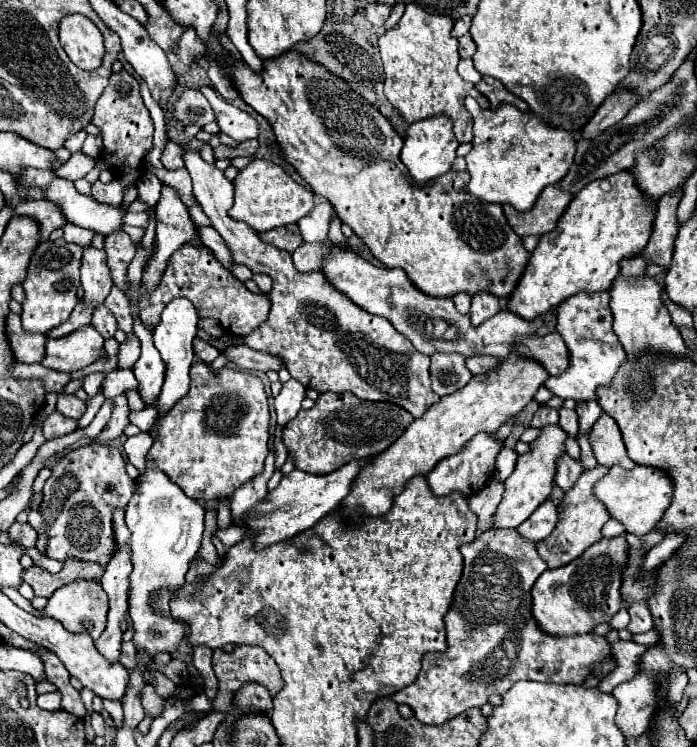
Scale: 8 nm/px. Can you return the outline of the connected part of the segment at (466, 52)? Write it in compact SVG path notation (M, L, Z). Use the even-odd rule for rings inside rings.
M470 34L462 36L458 42L460 42L460 58L472 58L474 52L476 52L476 44L470 38Z

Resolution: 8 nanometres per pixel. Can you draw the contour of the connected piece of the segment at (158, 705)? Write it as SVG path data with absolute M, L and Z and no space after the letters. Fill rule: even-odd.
M146 684L140 690L140 702L142 702L144 714L150 716L150 718L158 718L162 714L162 710L164 710L164 704L166 704L166 700L156 694L156 690L154 690L152 684Z

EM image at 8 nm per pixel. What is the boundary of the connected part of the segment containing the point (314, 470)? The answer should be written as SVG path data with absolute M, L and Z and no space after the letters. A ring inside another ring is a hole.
M324 392L310 410L300 410L282 430L282 444L294 458L294 466L308 474L330 474L340 466L384 452L414 418L390 402L360 400L350 392Z

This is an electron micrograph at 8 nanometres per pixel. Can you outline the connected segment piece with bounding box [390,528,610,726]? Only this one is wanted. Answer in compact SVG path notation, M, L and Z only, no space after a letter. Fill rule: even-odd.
M494 528L478 536L472 544L464 544L460 552L464 556L464 572L456 586L452 608L444 620L448 634L448 650L440 654L440 662L436 652L426 654L422 658L422 670L416 682L390 696L398 704L408 704L420 722L428 726L440 726L468 708L480 708L488 702L490 694L504 694L506 690L510 690L510 686L514 686L514 682L520 680L582 684L592 676L592 666L610 656L608 640L596 636L594 632L556 638L544 634L538 628L536 620L530 614L530 588L546 570L546 562L538 556L534 542L522 538L516 530Z

